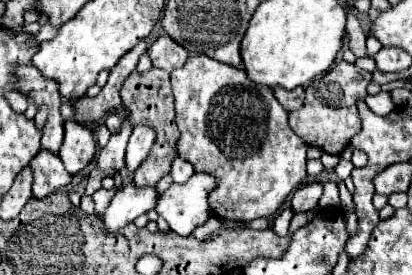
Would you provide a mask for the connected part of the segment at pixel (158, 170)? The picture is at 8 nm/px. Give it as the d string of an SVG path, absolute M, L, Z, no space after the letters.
M152 68L148 72L134 70L124 80L120 88L120 96L122 96L126 118L132 124L132 128L138 124L144 124L144 126L154 128L156 132L156 140L154 140L154 146L150 148L148 158L134 172L136 186L156 186L158 180L170 172L172 158L178 154L178 138L180 138L180 130L174 122L174 98L170 90L170 72L160 70L160 68Z

